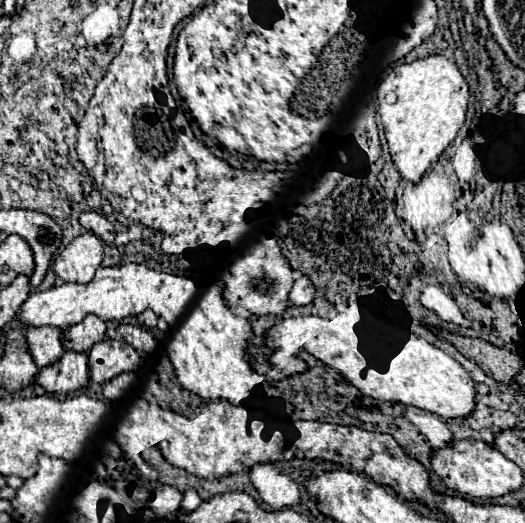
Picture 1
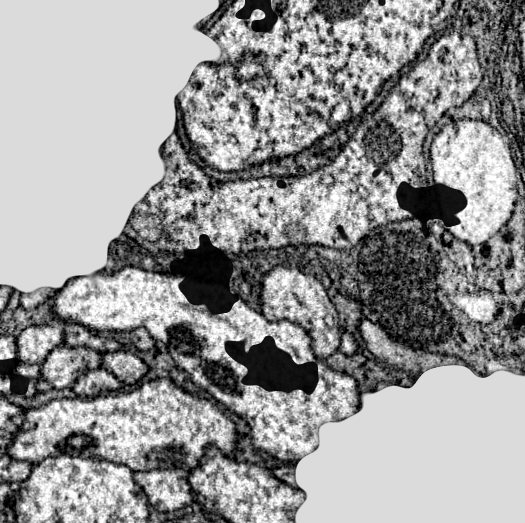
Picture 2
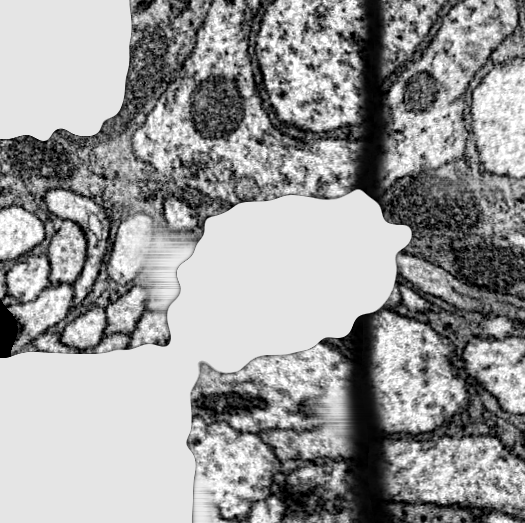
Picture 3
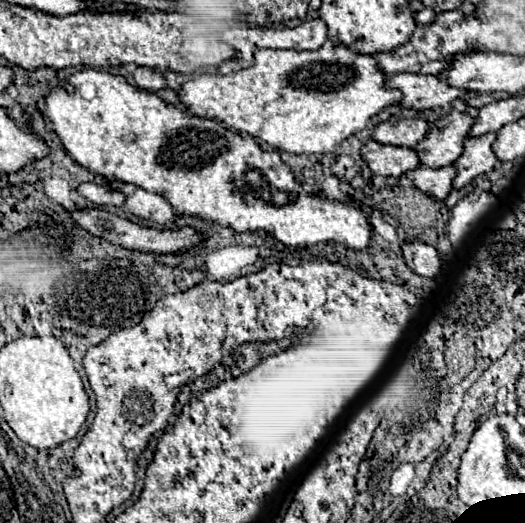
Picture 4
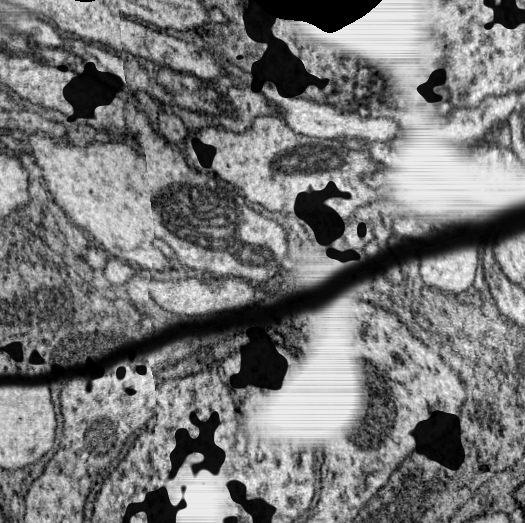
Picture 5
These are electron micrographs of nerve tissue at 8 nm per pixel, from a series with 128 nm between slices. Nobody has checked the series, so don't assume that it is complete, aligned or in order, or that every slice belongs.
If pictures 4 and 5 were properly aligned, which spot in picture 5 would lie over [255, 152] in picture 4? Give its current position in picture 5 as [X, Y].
[270, 221]

